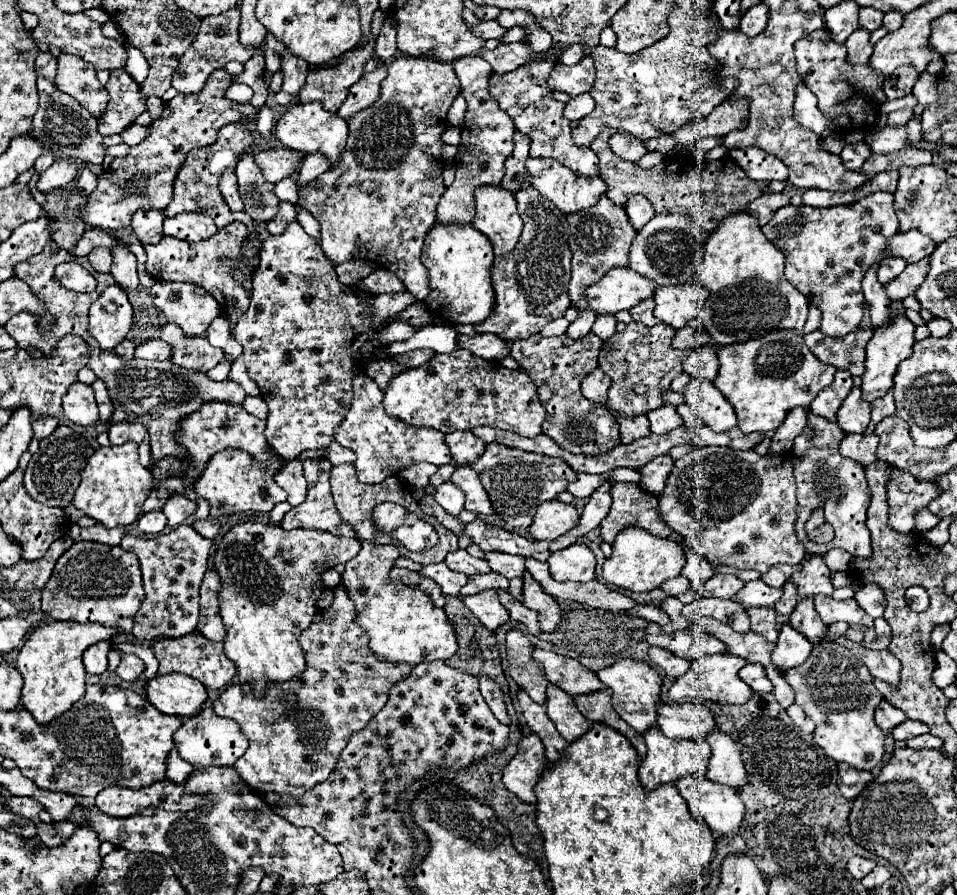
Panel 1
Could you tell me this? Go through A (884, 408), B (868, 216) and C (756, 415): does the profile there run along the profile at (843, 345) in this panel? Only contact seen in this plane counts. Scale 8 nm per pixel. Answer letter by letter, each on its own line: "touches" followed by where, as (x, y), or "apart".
A: apart
B: touches (841, 336)
C: touches (816, 355)

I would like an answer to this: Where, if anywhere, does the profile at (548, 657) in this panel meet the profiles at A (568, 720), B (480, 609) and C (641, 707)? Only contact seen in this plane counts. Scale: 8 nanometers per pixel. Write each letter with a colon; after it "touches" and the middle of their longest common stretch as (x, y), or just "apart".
A: touches (561, 689)
B: apart
C: touches (600, 679)

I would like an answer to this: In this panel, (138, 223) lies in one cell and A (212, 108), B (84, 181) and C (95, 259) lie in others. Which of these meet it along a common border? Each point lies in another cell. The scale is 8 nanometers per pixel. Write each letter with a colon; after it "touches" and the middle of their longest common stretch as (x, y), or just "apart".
A: touches (144, 209)
B: apart
C: apart

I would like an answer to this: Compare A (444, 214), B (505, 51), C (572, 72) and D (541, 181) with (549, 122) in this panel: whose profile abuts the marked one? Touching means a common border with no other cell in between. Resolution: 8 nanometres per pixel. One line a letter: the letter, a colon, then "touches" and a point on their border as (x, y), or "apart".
A: touches (499, 104)
B: touches (512, 69)
C: touches (547, 77)
D: touches (564, 165)

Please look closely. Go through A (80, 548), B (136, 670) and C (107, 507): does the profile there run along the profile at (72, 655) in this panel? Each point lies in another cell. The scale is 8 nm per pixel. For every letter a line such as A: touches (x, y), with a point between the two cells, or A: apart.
A: touches (91, 623)
B: apart
C: apart

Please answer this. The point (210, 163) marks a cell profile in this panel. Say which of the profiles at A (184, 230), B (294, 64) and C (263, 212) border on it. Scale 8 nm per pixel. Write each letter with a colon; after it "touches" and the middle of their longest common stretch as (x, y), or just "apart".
A: touches (198, 214)
B: apart
C: touches (240, 157)

